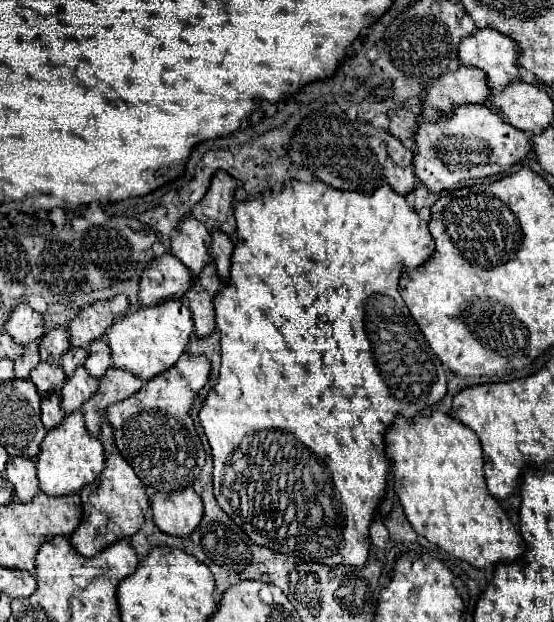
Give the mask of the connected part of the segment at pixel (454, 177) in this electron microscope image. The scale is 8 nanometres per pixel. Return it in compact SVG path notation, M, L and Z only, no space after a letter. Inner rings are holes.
M468 104L466 108L456 108L454 116L448 116L446 120L440 120L434 124L420 124L414 136L416 136L416 148L418 148L418 152L414 154L416 178L434 194L448 190L462 180L480 180L480 178L504 174L510 166L524 160L532 152L532 140L528 138L528 134L506 124L496 112L492 112L484 104Z

